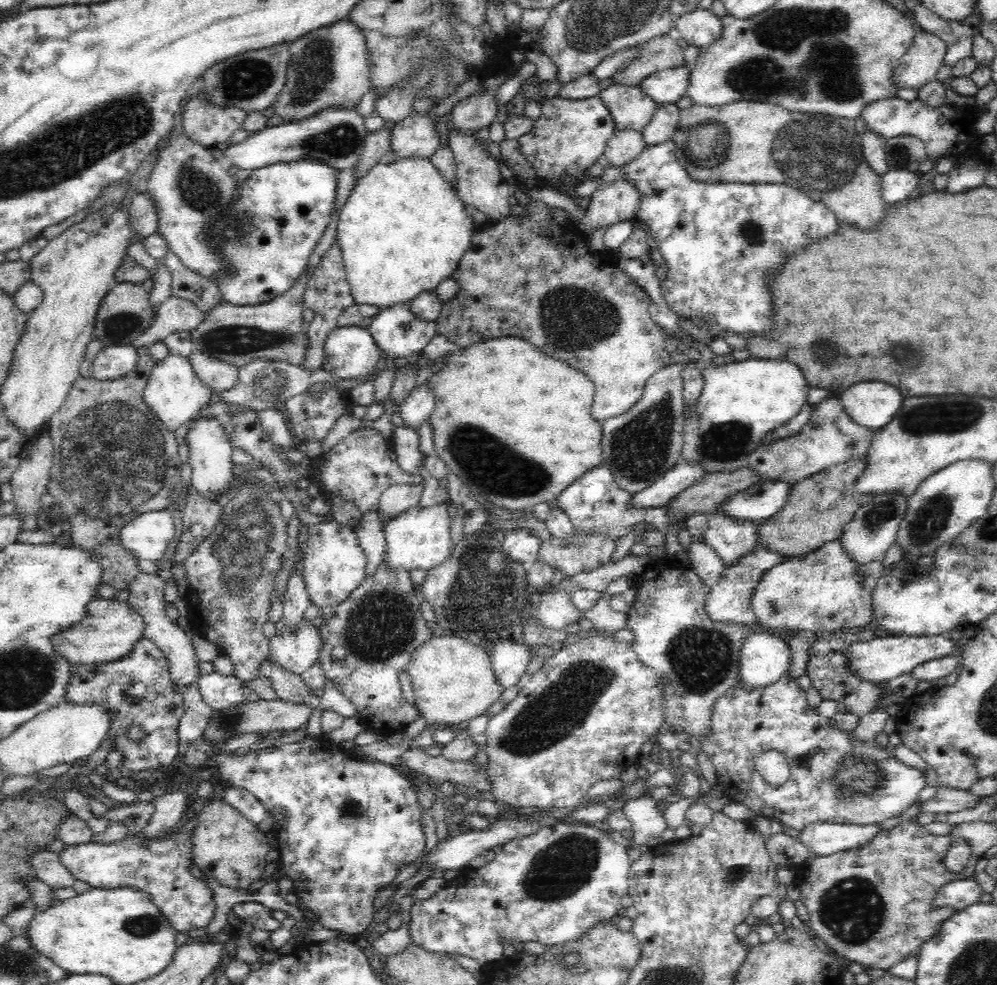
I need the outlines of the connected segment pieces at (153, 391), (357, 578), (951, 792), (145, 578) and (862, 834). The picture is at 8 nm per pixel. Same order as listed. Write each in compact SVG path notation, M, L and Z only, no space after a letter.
M170 353L164 360L157 362L144 388L142 399L157 413L158 420L162 421L166 429L176 431L208 407L212 393L213 390L197 376L189 357Z
M334 519L308 526L309 539L303 552L301 575L309 599L319 609L330 609L346 600L365 578L367 560L358 544L354 526L343 525Z
M937 786L934 798L921 802L919 812L930 812L935 815L958 812L976 806L980 799L980 796L974 796L965 790Z
M141 573L136 579L129 584L128 604L132 604L133 608L140 613L145 619L145 636L144 638L154 642L163 652L164 659L168 661L171 679L179 687L183 688L187 684L196 683L200 678L199 660L197 659L192 640L188 638L186 632L178 627L168 615L166 615L166 602L164 601L164 590L166 583L162 576L155 574Z
M812 823L804 828L797 840L804 844L813 856L829 856L862 848L883 830L879 824Z

